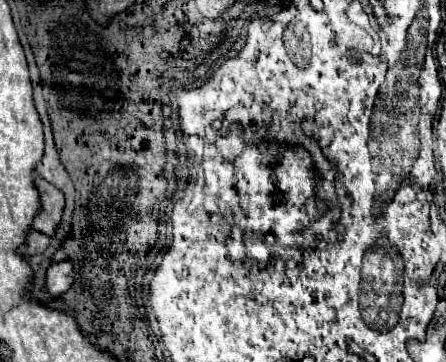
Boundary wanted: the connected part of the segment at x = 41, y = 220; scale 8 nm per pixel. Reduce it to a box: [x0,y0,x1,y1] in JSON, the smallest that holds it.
[31,176,65,236]

